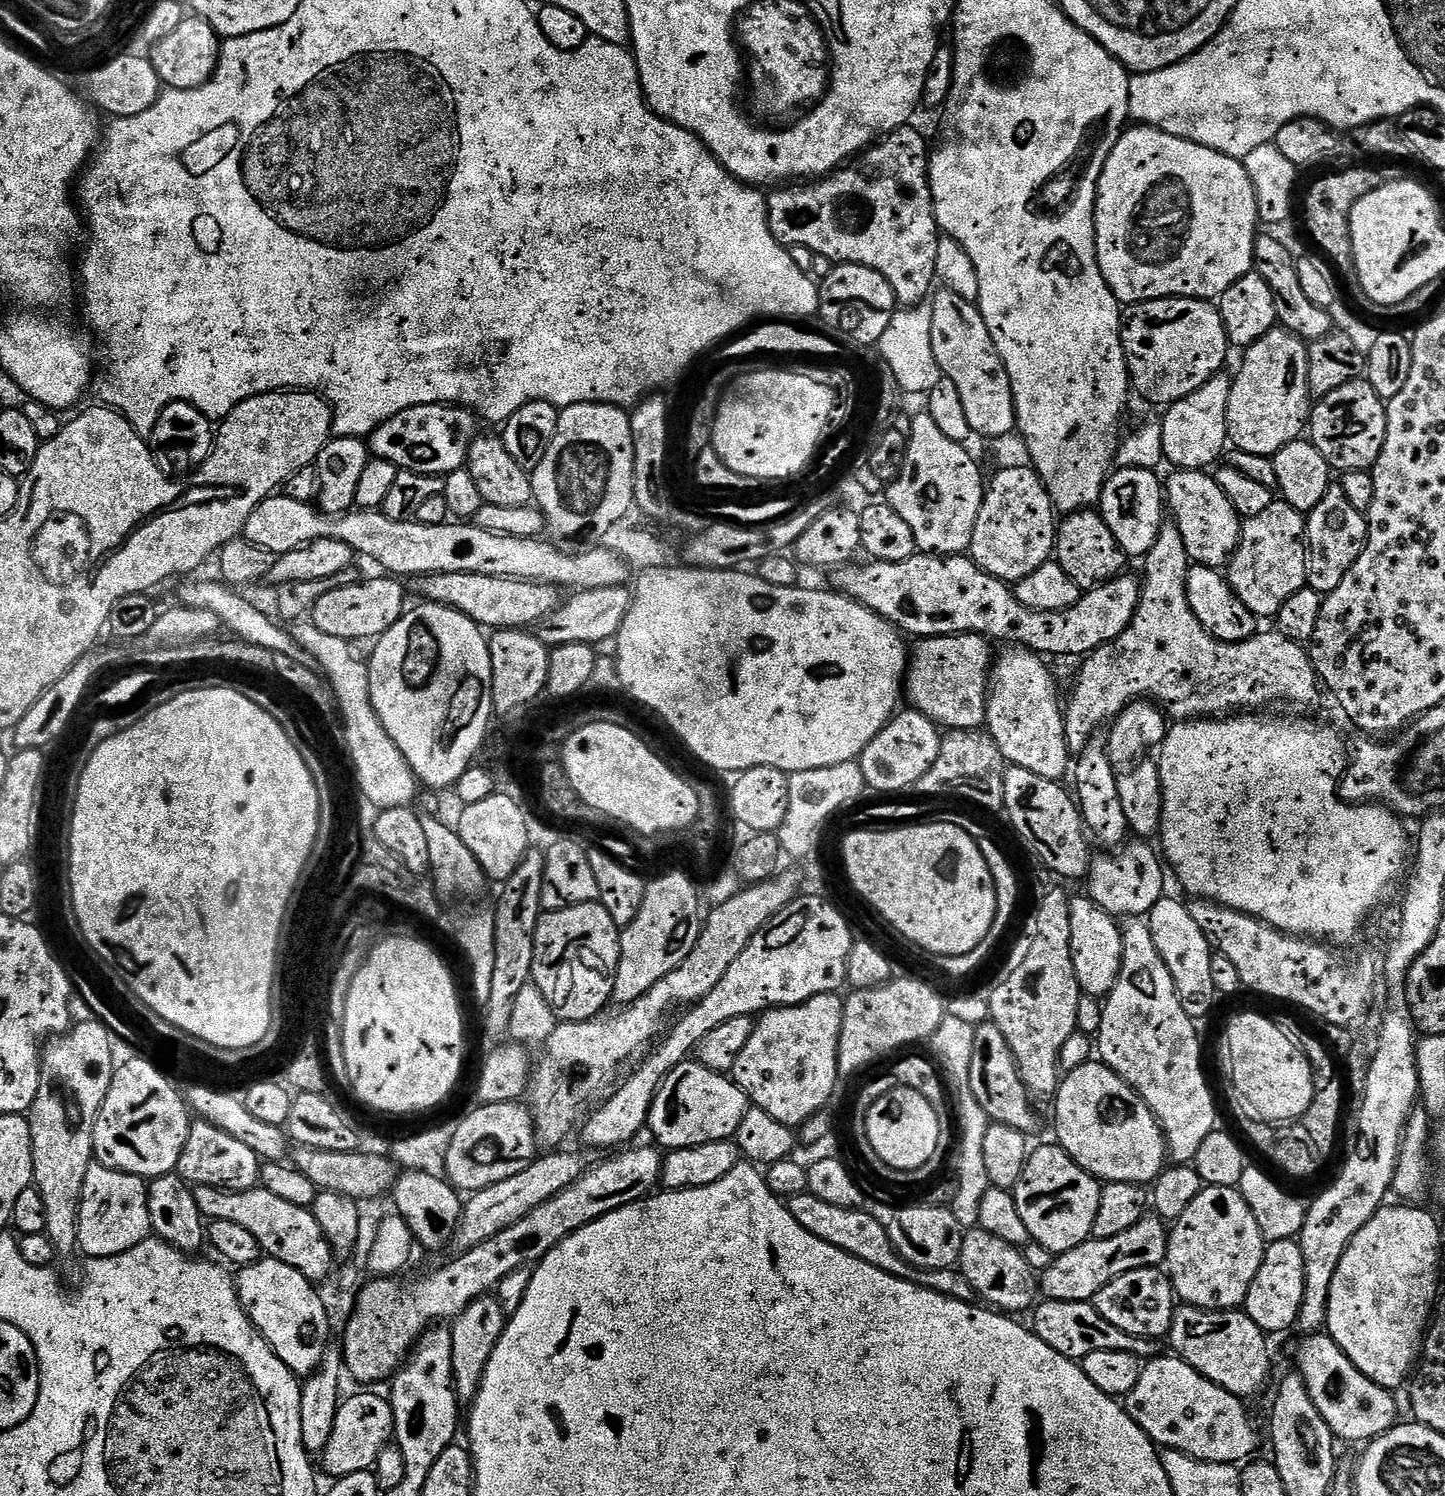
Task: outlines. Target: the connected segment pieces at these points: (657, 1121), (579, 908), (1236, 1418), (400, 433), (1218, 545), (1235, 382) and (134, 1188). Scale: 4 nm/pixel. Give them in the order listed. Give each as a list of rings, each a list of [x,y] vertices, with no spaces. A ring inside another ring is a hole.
[[[699,1061],[680,1063],[663,1079],[648,1112],[647,1129],[666,1150],[693,1148],[706,1142],[735,1137],[750,1107],[748,1096],[725,1073],[710,1070]]]
[[[599,902],[571,904],[556,912],[545,911],[538,922],[534,938],[534,966],[531,983],[552,1009],[555,1019],[570,1024],[594,1020],[612,1000],[614,978],[620,961],[620,933],[622,929],[610,918],[606,906]]]
[[[1157,1355],[1141,1367],[1138,1386],[1134,1386],[1126,1397],[1129,1418],[1152,1439],[1153,1444],[1164,1450],[1176,1448],[1196,1460],[1239,1465],[1255,1457],[1260,1440],[1244,1409],[1245,1401],[1210,1382],[1179,1356],[1167,1355]]]
[[[427,404],[402,410],[375,428],[366,443],[377,460],[390,462],[402,472],[447,476],[465,467],[470,446],[476,440],[478,416],[475,411],[447,404]]]
[[[1176,470],[1166,480],[1166,508],[1186,542],[1186,554],[1193,565],[1223,569],[1240,545],[1242,518],[1222,494],[1215,475],[1204,470]]]
[[[1282,327],[1271,328],[1249,348],[1243,349],[1244,361],[1232,376],[1230,402],[1226,410],[1228,438],[1237,452],[1273,457],[1282,446],[1301,439],[1310,420],[1310,393],[1308,390],[1308,344],[1293,332]]]
[[[95,1162],[91,1164],[86,1170],[86,1182],[82,1182],[80,1195],[76,1235],[79,1251],[84,1251],[85,1257],[93,1260],[117,1256],[152,1235],[145,1177],[131,1176]]]

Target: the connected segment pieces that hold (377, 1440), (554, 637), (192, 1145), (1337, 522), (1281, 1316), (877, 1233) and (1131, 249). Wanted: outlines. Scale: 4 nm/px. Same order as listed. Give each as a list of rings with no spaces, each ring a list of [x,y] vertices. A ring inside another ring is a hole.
[[[360,1390],[357,1396],[346,1399],[339,1405],[334,1418],[334,1430],[330,1442],[326,1443],[322,1453],[324,1468],[339,1478],[346,1474],[358,1474],[375,1469],[378,1454],[390,1443],[394,1436],[394,1414],[387,1399],[379,1396],[376,1390]]]
[[[624,584],[595,588],[589,592],[580,590],[565,599],[535,629],[535,636],[549,649],[570,646],[570,642],[596,645],[604,638],[615,636],[632,605],[632,592]]]
[[[197,1119],[188,1129],[182,1158],[178,1158],[176,1172],[189,1186],[214,1186],[228,1192],[246,1192],[261,1183],[262,1161],[244,1143],[230,1138],[226,1130]]]
[[[1338,482],[1328,485],[1326,494],[1318,506],[1306,516],[1306,539],[1308,541],[1308,583],[1307,587],[1327,594],[1342,586],[1342,578],[1350,574],[1350,566],[1358,562],[1368,541],[1368,522],[1365,513],[1350,506],[1350,498]]]
[[[1290,1239],[1268,1244],[1264,1250],[1262,1266],[1258,1266],[1254,1282],[1250,1282],[1250,1290],[1242,1305],[1243,1311],[1247,1312],[1249,1318],[1266,1334],[1284,1332],[1287,1328],[1295,1329],[1305,1286],[1306,1266],[1299,1243]]]
[[[811,1194],[791,1197],[787,1201],[786,1207],[789,1214],[794,1218],[794,1222],[798,1222],[798,1226],[802,1226],[806,1230],[810,1230],[810,1234],[854,1254],[854,1258],[862,1258],[862,1262],[870,1262],[870,1266],[876,1266],[878,1270],[889,1272],[891,1276],[908,1278],[913,1275],[912,1265],[906,1263],[893,1250],[887,1227],[881,1221],[879,1224],[872,1217],[871,1211],[855,1212],[853,1208],[830,1206]]]
[[[1132,126],[1121,132],[1096,187],[1095,218],[1098,266],[1124,306],[1171,296],[1212,302],[1254,268],[1256,224],[1261,218],[1243,163],[1157,128]]]

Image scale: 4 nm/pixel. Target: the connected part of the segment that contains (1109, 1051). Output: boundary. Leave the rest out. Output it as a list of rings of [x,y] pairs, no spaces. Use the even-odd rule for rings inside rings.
[[[1132,918],[1123,925],[1124,953],[1120,959],[1120,973],[1112,991],[1108,993],[1102,1004],[1102,1026],[1100,1033],[1094,1037],[1099,1059],[1116,1071],[1136,1093],[1144,1100],[1144,1104],[1152,1111],[1164,1133],[1166,1156],[1172,1164],[1192,1164],[1198,1154],[1202,1142],[1207,1136],[1217,1131],[1216,1100],[1212,1097],[1212,1088],[1204,1077],[1204,1064],[1200,1061],[1200,1036],[1196,1033],[1197,1021],[1182,1010],[1182,1002],[1178,990],[1174,986],[1174,978],[1162,958],[1158,954],[1158,946],[1154,946],[1152,931],[1140,918]]]

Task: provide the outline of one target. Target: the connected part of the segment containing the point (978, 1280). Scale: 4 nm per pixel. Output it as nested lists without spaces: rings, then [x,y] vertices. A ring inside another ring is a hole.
[[[979,1226],[965,1231],[958,1271],[966,1278],[973,1293],[985,1300],[981,1300],[985,1305],[1001,1313],[1017,1314],[1016,1312],[1024,1311],[1027,1313],[1037,1299],[1035,1296],[1038,1296],[1038,1280],[1030,1270],[1023,1251],[1015,1244],[1002,1242],[1002,1238],[984,1231]]]

